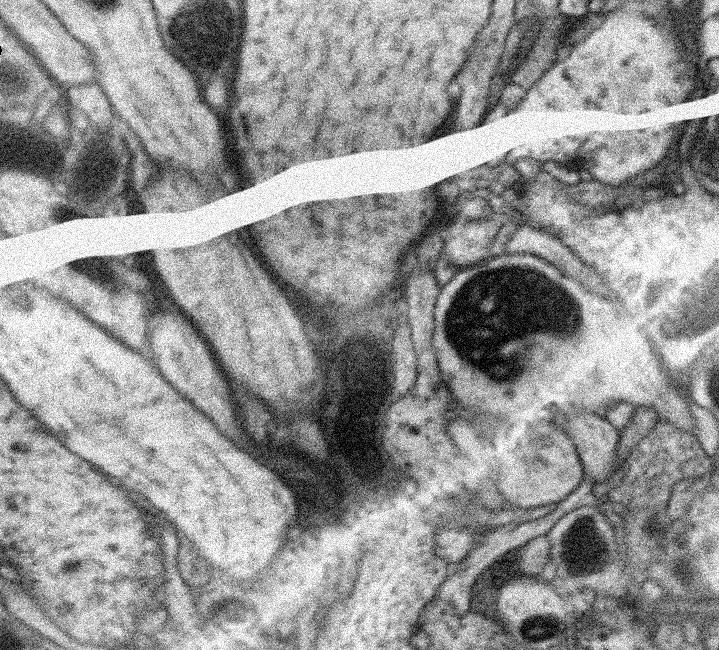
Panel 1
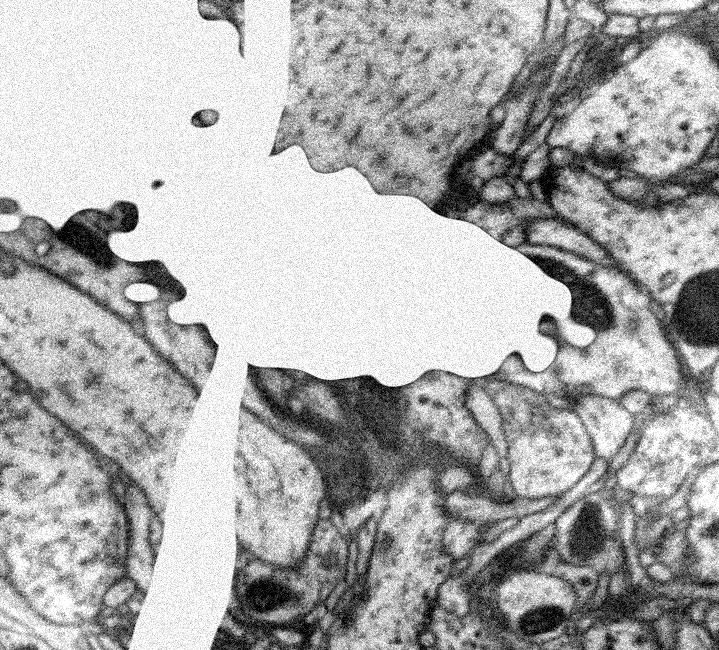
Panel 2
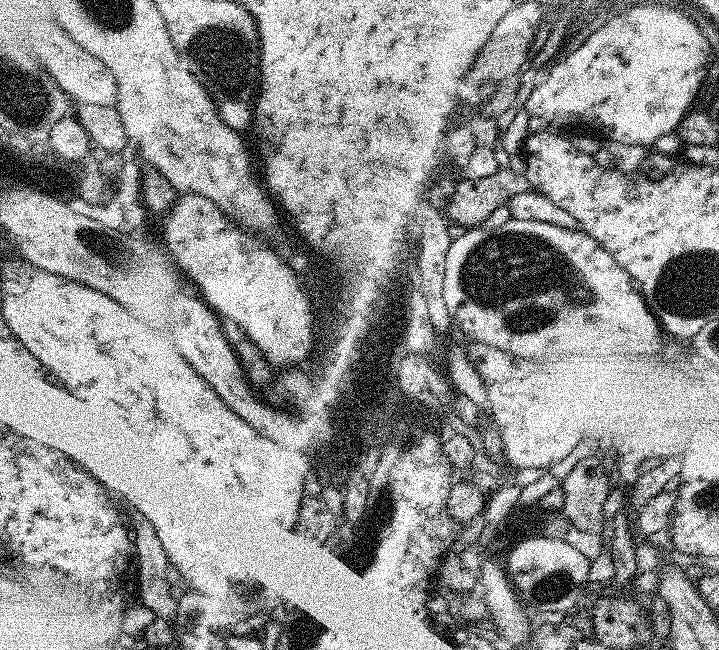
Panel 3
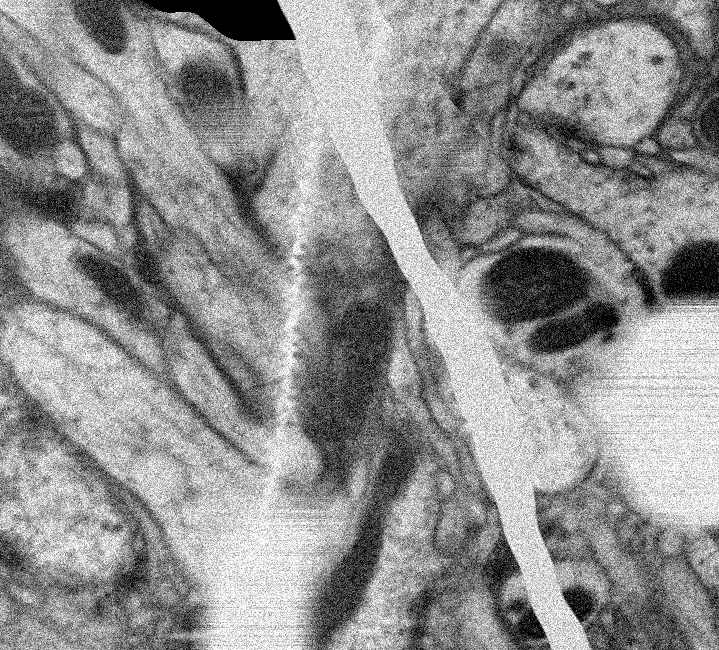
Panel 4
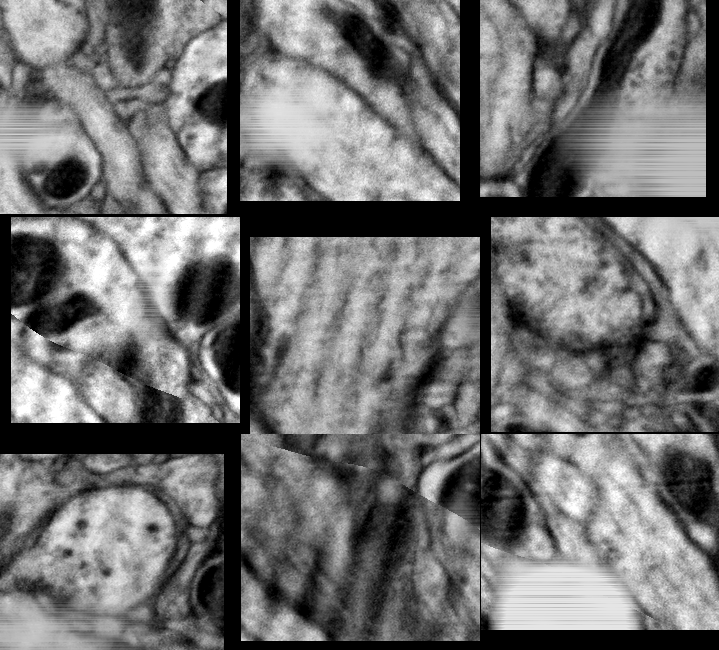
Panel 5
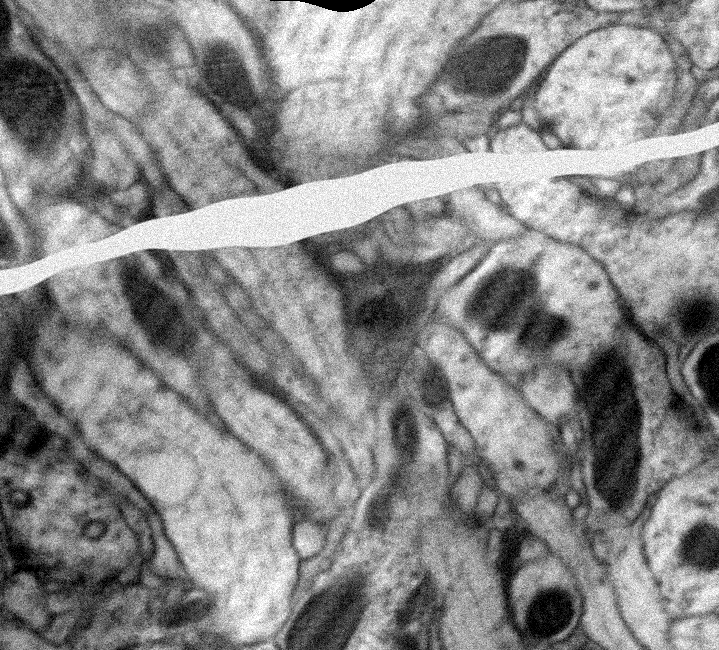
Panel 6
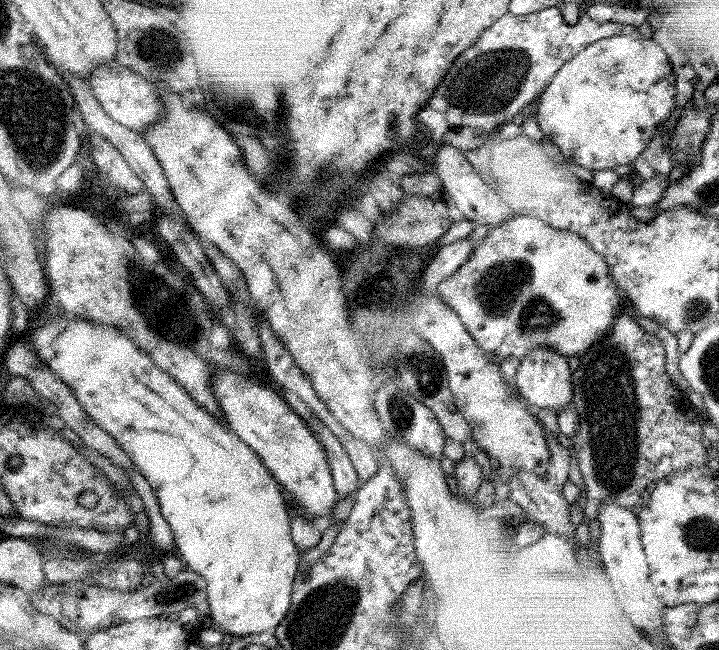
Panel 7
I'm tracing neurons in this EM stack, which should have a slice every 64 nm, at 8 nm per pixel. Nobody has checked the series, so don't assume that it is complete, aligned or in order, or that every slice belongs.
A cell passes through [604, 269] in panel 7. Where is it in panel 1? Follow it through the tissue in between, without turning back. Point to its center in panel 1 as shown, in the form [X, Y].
[510, 339]

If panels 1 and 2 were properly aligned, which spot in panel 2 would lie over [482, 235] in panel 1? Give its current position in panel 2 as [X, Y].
[503, 223]

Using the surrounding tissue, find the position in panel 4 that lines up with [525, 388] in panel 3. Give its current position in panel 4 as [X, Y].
[544, 410]

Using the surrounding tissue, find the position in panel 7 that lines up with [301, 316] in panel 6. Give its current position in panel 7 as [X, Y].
[298, 300]

